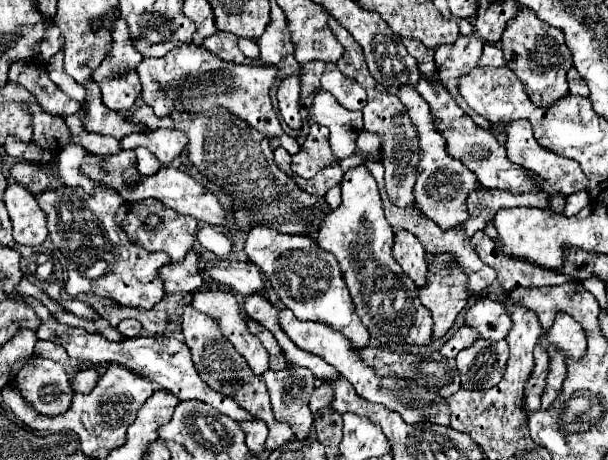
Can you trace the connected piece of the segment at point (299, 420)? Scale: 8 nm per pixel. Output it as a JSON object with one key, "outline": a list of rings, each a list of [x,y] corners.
{"outline":[[[289,365],[289,369],[273,371],[263,375],[271,395],[271,407],[277,421],[287,423],[297,439],[305,439],[313,425],[309,411],[309,397],[315,389],[315,377],[305,367]]]}

